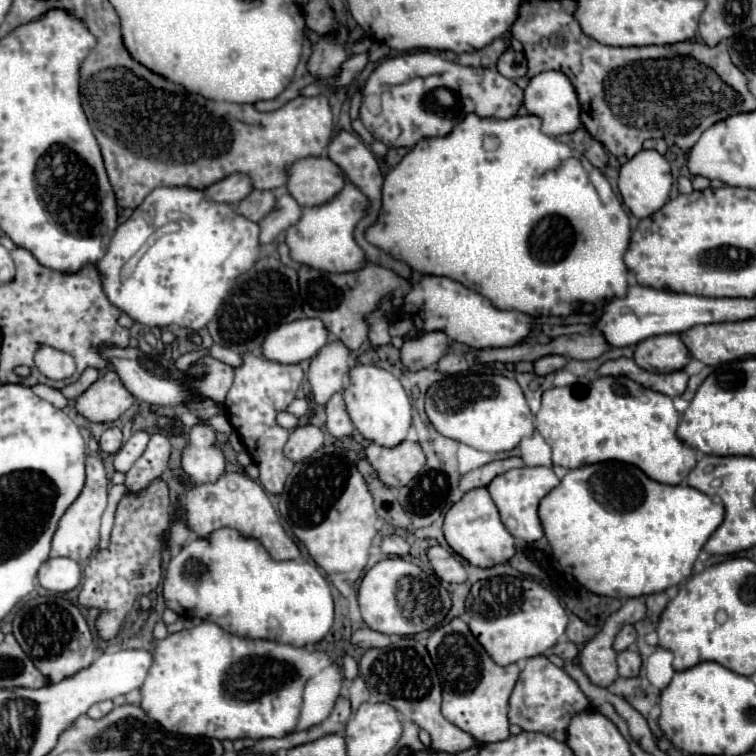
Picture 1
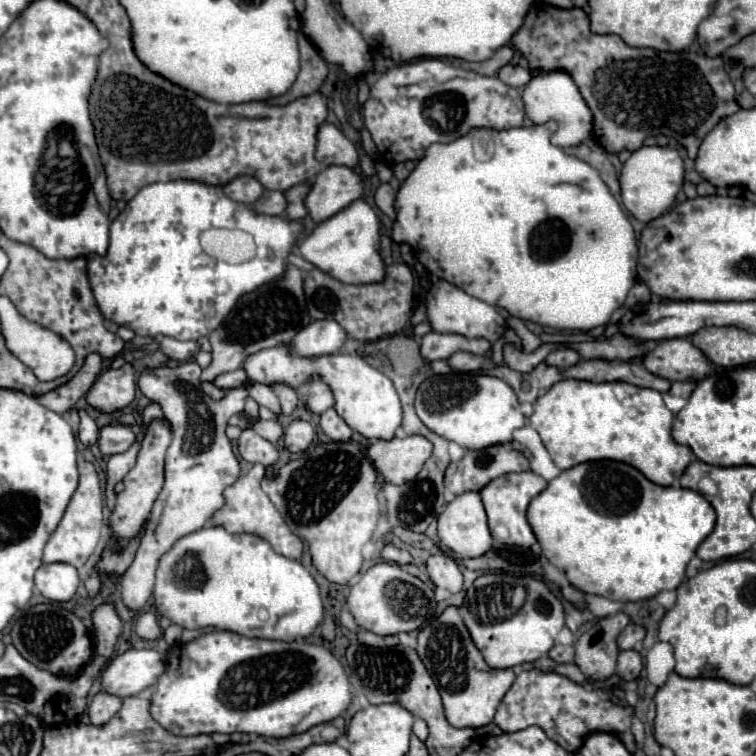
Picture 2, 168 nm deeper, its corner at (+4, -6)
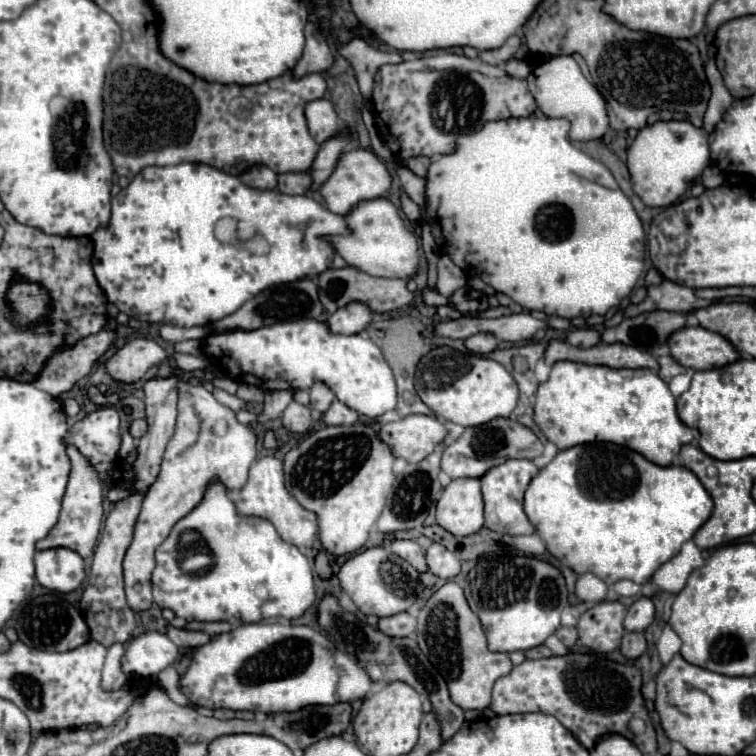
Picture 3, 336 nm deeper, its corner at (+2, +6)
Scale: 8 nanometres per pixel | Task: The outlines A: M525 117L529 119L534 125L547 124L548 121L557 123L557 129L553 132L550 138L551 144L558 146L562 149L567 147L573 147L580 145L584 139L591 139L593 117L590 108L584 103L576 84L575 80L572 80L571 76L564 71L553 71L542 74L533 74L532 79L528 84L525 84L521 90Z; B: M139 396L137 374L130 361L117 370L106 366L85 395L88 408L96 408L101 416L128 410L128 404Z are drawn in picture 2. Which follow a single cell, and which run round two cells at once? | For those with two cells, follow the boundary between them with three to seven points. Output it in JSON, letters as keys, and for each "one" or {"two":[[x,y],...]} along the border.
{"A":"one","B":"one"}

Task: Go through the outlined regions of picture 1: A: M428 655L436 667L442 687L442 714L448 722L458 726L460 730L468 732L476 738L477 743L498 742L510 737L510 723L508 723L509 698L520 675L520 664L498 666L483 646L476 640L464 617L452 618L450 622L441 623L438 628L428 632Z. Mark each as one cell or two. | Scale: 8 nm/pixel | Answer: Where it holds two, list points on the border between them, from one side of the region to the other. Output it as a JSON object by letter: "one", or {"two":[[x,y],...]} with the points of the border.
{"A":"one"}

